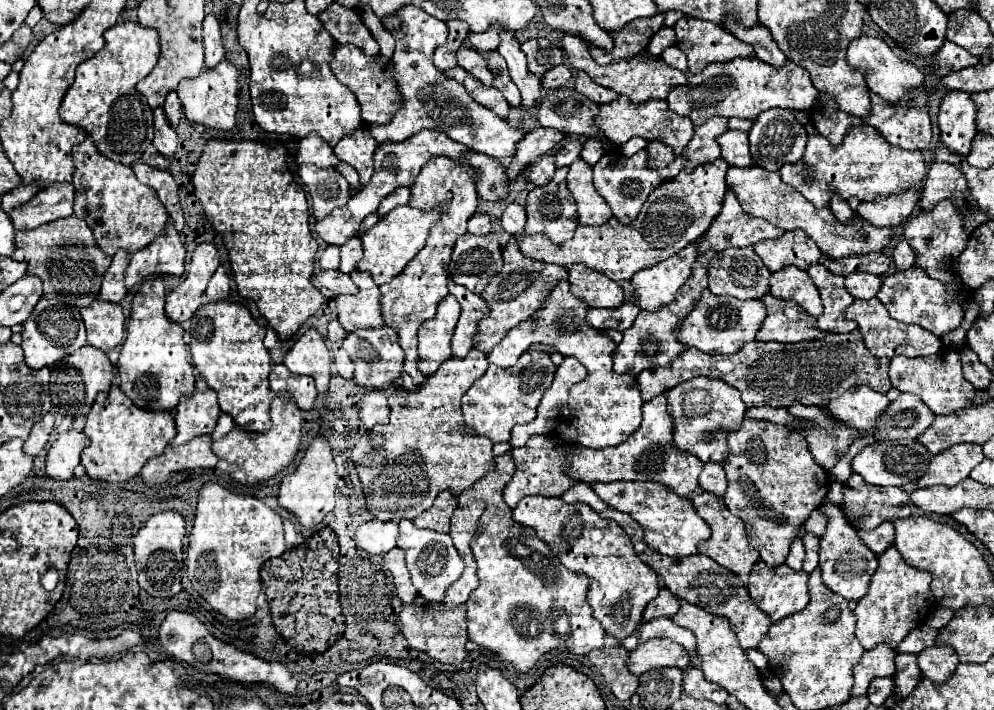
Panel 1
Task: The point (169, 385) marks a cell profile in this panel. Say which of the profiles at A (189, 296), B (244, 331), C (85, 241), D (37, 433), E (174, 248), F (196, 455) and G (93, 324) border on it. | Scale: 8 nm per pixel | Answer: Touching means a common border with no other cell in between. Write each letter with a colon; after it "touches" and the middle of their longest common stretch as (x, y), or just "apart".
A: touches (167, 314)
B: touches (190, 356)
C: apart
D: apart
E: touches (150, 276)
F: apart
G: touches (124, 334)

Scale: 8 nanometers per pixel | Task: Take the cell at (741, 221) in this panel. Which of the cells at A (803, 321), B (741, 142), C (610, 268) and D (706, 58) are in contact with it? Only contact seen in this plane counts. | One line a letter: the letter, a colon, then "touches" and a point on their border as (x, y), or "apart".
A: apart
B: apart
C: touches (717, 215)
D: apart

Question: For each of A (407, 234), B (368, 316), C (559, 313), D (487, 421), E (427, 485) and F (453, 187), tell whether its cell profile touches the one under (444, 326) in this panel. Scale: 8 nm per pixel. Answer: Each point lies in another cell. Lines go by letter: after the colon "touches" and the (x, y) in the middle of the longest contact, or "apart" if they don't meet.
A: apart
B: apart
C: apart
D: apart
E: touches (438, 368)
F: touches (416, 338)

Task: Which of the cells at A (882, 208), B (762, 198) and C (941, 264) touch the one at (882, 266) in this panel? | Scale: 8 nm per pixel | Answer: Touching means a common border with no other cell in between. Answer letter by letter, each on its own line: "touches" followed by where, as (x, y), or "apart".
A: apart
B: touches (851, 254)
C: apart

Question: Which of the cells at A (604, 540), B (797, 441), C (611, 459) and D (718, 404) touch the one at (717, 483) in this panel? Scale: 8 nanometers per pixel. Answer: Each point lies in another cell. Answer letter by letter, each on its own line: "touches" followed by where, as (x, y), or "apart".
A: apart
B: touches (725, 478)
C: touches (699, 474)
D: touches (714, 461)

